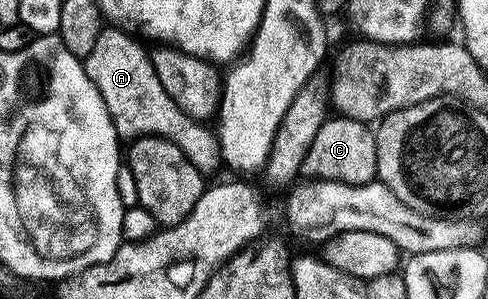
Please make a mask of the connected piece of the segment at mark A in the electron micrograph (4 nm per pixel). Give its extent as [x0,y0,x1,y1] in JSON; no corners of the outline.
[83,28,222,172]

